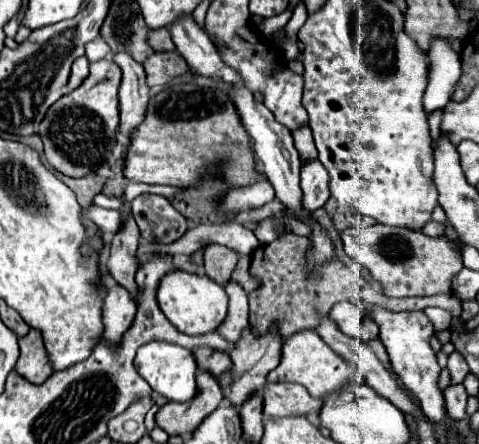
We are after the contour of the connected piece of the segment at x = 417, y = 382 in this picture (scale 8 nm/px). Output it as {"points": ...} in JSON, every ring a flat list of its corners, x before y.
{"points":[[375,308,371,310,371,316,379,326,379,338,387,348,393,372,399,376,401,384,419,400,425,416,435,424,443,424,445,422,443,392,437,388,437,378,441,368,429,344,431,336,435,334,433,324,423,312,387,312,387,310]]}

